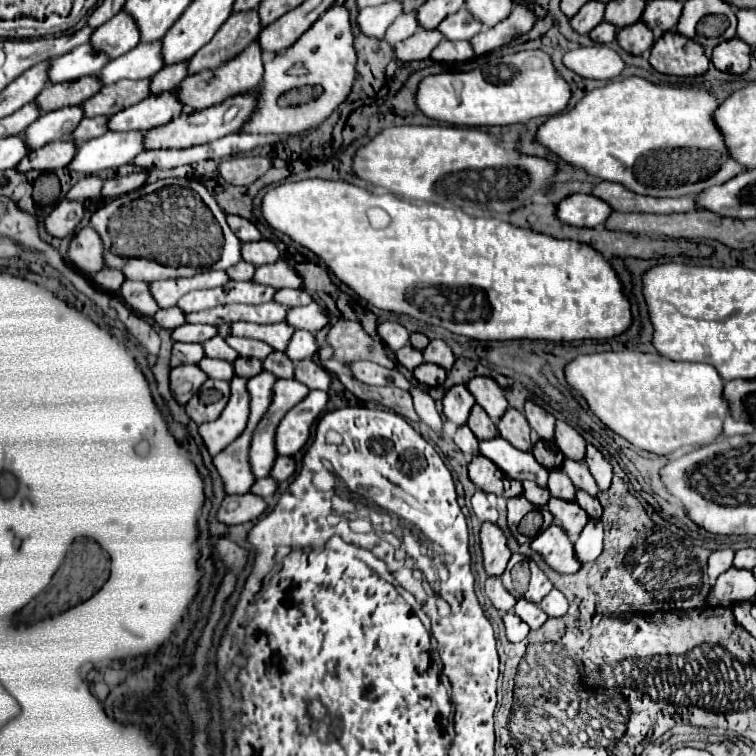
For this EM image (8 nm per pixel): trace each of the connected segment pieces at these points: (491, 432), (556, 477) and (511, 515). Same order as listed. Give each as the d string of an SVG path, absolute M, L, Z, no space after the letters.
M478 404L470 412L468 426L470 426L470 430L474 432L474 436L478 440L490 440L490 438L496 438L498 436L498 430L496 430L494 422L488 418L488 414Z
M550 470L548 488L550 488L550 494L554 498L562 498L562 500L570 500L570 502L576 500L574 498L576 488L574 488L574 484L570 482L570 478L562 470Z
M524 496L510 498L510 500L508 500L508 514L506 514L506 520L508 520L510 530L516 530L518 522L522 520L522 516L528 514L530 510L534 510L534 506L532 506Z

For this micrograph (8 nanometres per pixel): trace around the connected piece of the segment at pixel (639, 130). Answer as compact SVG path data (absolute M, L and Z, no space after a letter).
M632 76L626 80L608 82L606 86L588 92L572 110L550 116L538 128L536 142L572 168L582 168L586 174L600 180L622 184L636 194L678 198L686 194L698 194L716 184L724 184L744 170L726 154L722 134L712 122L712 112L716 108L718 100L712 92L652 84L644 78Z

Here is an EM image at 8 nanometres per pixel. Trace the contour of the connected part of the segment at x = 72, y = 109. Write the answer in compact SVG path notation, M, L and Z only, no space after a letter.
M68 106L68 108L60 108L54 112L46 112L42 116L38 116L34 120L34 124L30 124L24 134L22 140L26 140L28 150L46 146L48 142L54 140L64 140L66 136L70 136L74 132L74 128L78 126L78 122L82 120L82 108L80 106Z

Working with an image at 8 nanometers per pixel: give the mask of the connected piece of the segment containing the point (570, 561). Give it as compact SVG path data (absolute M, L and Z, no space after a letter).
M552 524L544 532L532 538L530 548L542 556L542 560L560 574L574 574L580 570L580 562L574 558L574 544L566 532Z

